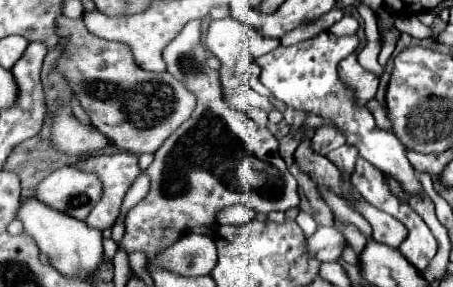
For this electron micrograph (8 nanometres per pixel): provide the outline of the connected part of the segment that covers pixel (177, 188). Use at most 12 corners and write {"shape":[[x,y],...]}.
{"shape":[[200,20],[164,48],[198,96],[146,168],[122,246],[148,258],[224,206],[300,206],[268,128],[232,110]]}

